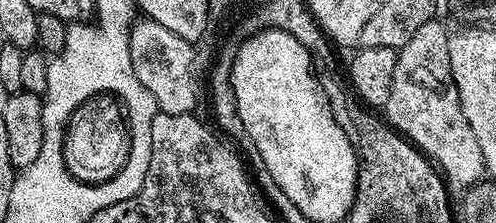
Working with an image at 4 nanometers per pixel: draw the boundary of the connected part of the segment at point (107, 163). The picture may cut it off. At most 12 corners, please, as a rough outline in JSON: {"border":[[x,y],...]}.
{"border":[[79,100],[61,124],[67,176],[115,182],[135,152],[114,100]]}

